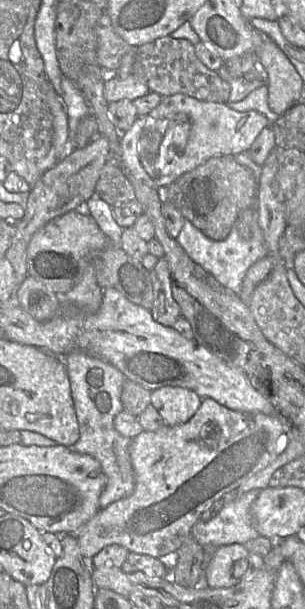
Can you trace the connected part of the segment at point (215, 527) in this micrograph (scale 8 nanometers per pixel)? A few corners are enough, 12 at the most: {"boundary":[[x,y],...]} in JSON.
{"boundary":[[261,489],[224,494],[226,503],[192,537],[205,548],[259,536],[251,505]]}

